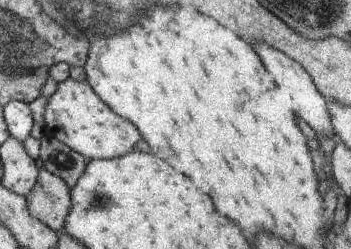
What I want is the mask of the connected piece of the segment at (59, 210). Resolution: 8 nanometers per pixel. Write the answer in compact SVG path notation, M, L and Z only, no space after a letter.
M44 167L38 174L33 190L26 198L29 212L59 233L71 210L71 192L63 178L51 174Z

